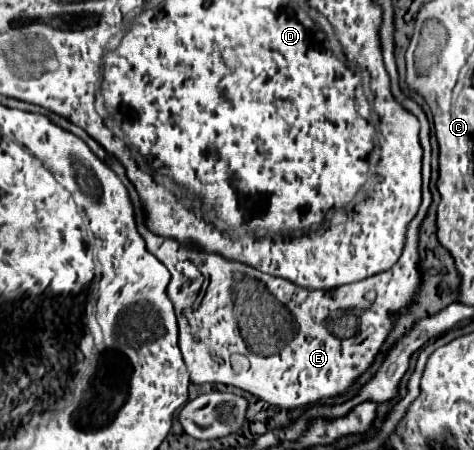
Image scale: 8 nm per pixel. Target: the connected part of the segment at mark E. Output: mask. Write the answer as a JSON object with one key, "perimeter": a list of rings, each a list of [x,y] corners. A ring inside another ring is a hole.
{"perimeter":[[[421,112],[417,118],[421,122],[419,136],[423,146],[423,202],[421,202],[419,214],[413,218],[409,226],[407,246],[403,248],[399,262],[391,270],[335,290],[303,290],[301,286],[295,286],[289,280],[281,280],[269,274],[259,274],[257,270],[251,270],[249,266],[243,266],[239,262],[227,262],[225,258],[219,258],[219,254],[203,254],[195,248],[181,248],[175,240],[149,234],[149,230],[143,224],[139,198],[135,194],[135,188],[131,186],[129,196],[135,206],[137,230],[147,240],[147,250],[159,262],[163,262],[171,272],[169,298],[175,306],[175,314],[179,320],[179,350],[187,366],[191,384],[227,384],[227,386],[241,388],[279,410],[295,410],[295,408],[309,406],[313,402],[323,402],[327,398],[345,394],[355,384],[355,380],[371,368],[371,364],[375,362],[375,354],[379,354],[387,336],[395,328],[395,316],[399,316],[401,310],[409,310],[411,304],[415,304],[415,298],[419,296],[419,288],[421,288],[419,226],[425,220],[427,208],[431,204],[431,192],[429,192],[431,144],[429,144],[429,122],[425,112]],[[231,354],[247,356],[251,364],[249,370],[243,374],[235,374],[229,364]]]}

